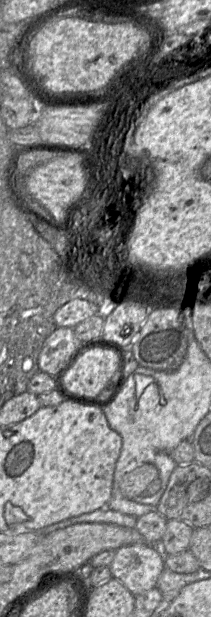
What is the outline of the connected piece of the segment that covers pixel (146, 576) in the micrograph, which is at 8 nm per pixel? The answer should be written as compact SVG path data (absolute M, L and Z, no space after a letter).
M149 543L126 545L116 550L109 568L112 577L136 596L156 587L165 568L165 555Z

